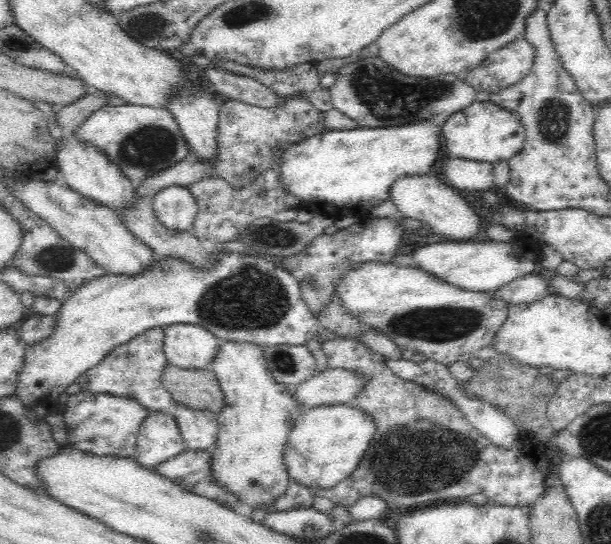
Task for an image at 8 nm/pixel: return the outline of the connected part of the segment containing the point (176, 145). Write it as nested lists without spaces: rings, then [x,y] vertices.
[[[113,101],[94,111],[75,131],[77,139],[99,148],[135,186],[143,179],[189,157],[185,138],[166,107],[143,107]]]

